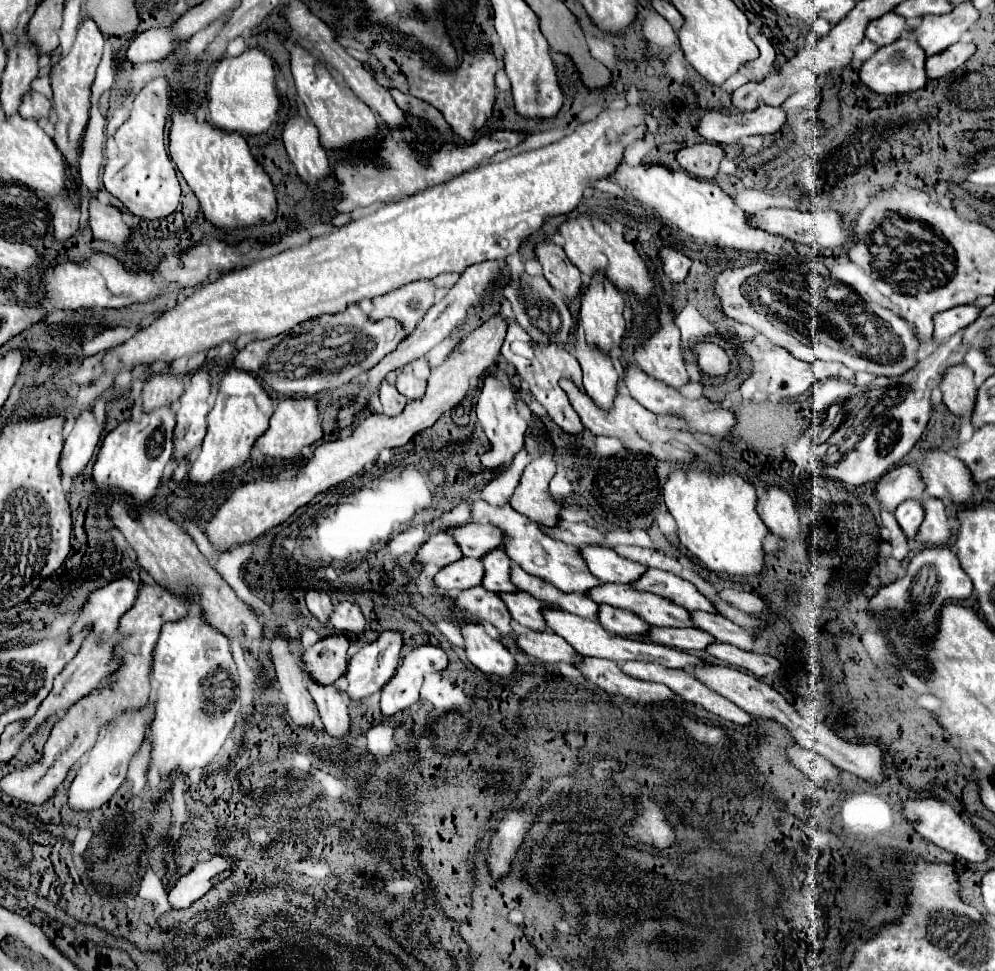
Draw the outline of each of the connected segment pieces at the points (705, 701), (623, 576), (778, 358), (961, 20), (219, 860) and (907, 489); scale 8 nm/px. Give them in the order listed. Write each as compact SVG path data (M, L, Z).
M624 662L622 670L624 670L624 674L630 674L632 678L638 678L638 680L660 682L660 684L668 686L678 698L696 702L696 704L704 706L706 710L710 710L734 724L744 726L744 724L750 724L750 720L752 720L750 714L740 710L736 704L732 704L724 696L712 692L710 688L700 684L696 678L692 678L684 670L674 670L674 668L666 668L660 664L648 664L648 662Z
M582 546L580 556L588 564L588 570L602 582L628 584L644 574L644 566L618 556L608 546Z
M744 342L742 344L742 350L744 350L744 354L748 354L754 360L754 370L752 370L750 378L744 380L742 386L740 386L744 400L752 400L752 402L764 402L768 398L776 398L776 400L798 398L814 382L840 376L840 370L842 370L842 364L832 364L832 362L826 362L826 370L824 370L824 362L804 362L804 360L798 360L798 358L794 358L784 348L760 350L756 344Z
M962 2L944 16L922 16L920 24L912 32L916 34L916 42L924 48L926 56L932 56L946 50L950 44L956 44L976 20L978 10L972 2Z
M228 852L214 854L204 862L198 862L188 874L180 876L168 892L168 904L172 910L188 908L192 902L200 900L212 886L232 876L236 868L236 858Z
M910 464L888 470L876 484L876 496L880 504L890 512L894 512L898 504L902 504L908 498L922 498L924 492L926 486L922 474L918 466Z

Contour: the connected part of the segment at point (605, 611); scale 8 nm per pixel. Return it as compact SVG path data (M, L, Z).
M600 604L600 614L596 616L596 620L604 630L618 636L642 636L650 628L650 624L646 624L636 614L608 604Z

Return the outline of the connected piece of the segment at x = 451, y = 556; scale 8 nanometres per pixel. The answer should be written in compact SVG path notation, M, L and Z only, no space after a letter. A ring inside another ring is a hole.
M440 532L420 546L420 550L416 552L412 562L414 562L414 566L418 566L418 564L424 566L430 562L434 562L436 566L446 566L446 564L458 560L460 556L462 556L462 552L460 552L458 544L446 532Z

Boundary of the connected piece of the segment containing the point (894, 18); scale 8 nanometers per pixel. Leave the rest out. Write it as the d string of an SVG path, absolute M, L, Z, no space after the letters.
M892 12L892 14L884 14L884 18L876 18L876 22L870 22L866 28L866 38L878 46L886 46L898 40L902 30L908 30L906 20Z

